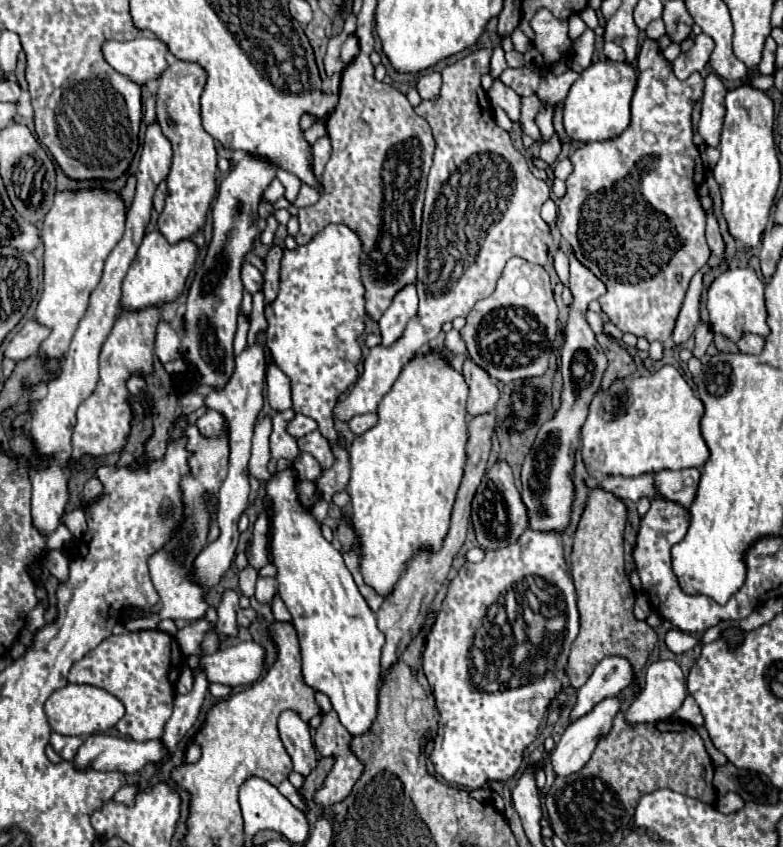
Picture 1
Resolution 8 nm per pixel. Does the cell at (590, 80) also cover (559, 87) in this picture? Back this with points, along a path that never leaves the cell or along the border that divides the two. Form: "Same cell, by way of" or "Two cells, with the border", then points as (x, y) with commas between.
Two cells, with the border (572, 140), (564, 128), (563, 101), (567, 98), (573, 83), (579, 79), (580, 74)

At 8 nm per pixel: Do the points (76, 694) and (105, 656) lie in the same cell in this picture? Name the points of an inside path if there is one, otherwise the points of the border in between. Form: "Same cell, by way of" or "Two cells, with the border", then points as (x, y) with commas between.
Two cells, with the border (68, 683), (94, 685), (95, 687), (105, 689), (111, 695), (115, 695), (125, 706), (125, 715), (116, 724), (115, 730)

